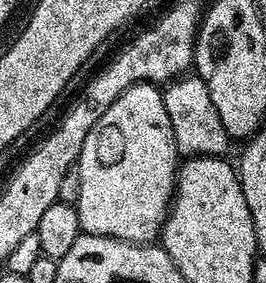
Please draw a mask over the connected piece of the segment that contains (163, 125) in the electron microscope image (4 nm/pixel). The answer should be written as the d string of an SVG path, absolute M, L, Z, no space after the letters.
M134 84L132 88L122 92L117 98L117 102L113 102L113 106L109 106L109 110L105 110L105 114L101 114L101 118L97 118L97 126L93 126L93 130L89 130L89 138L85 138L85 146L81 146L77 165L79 174L79 203L77 207L80 229L88 236L108 236L130 244L149 244L158 241L175 194L175 178L180 160L181 157L173 138L173 126L169 126L169 114L165 114L162 91L154 84Z

